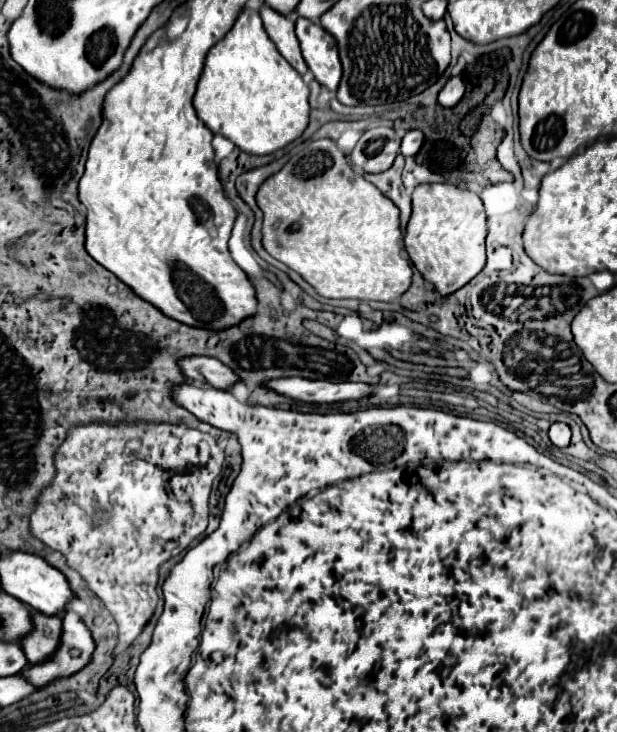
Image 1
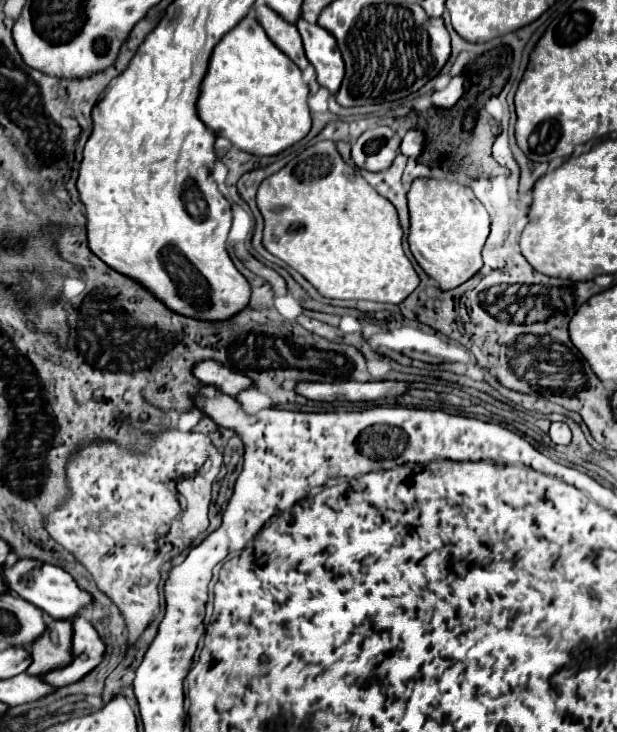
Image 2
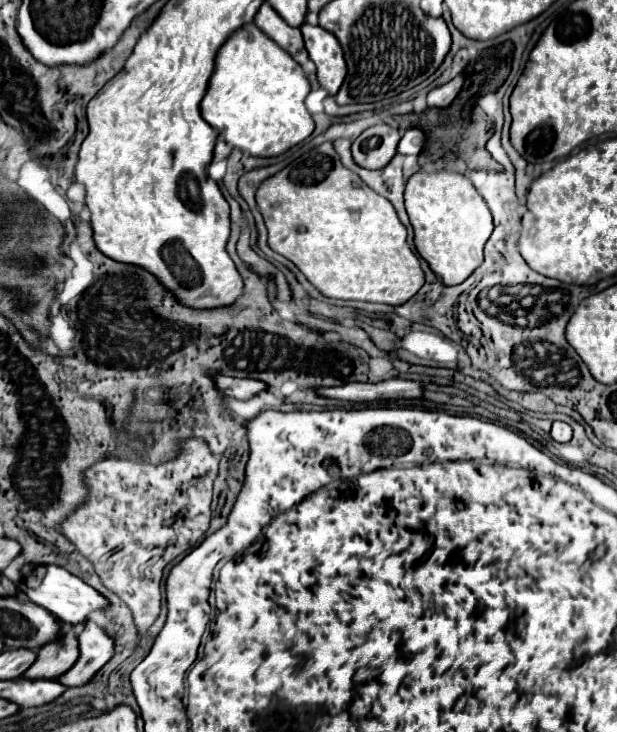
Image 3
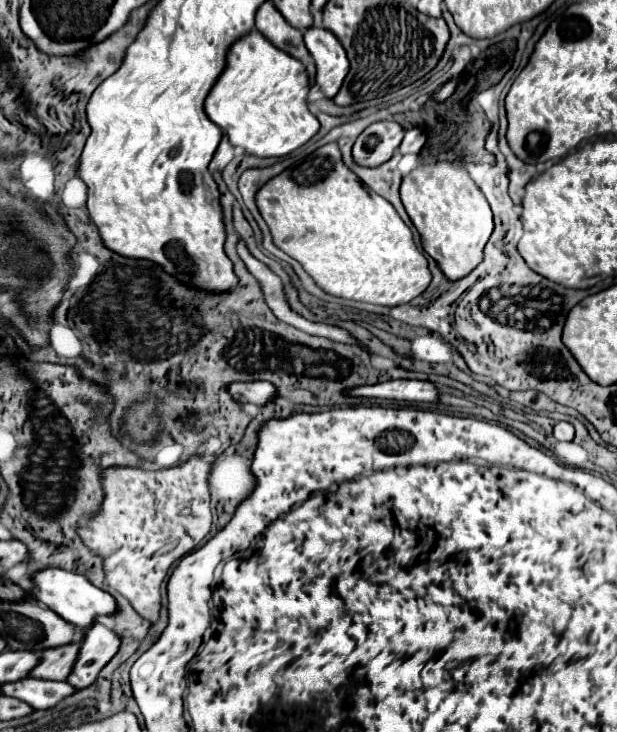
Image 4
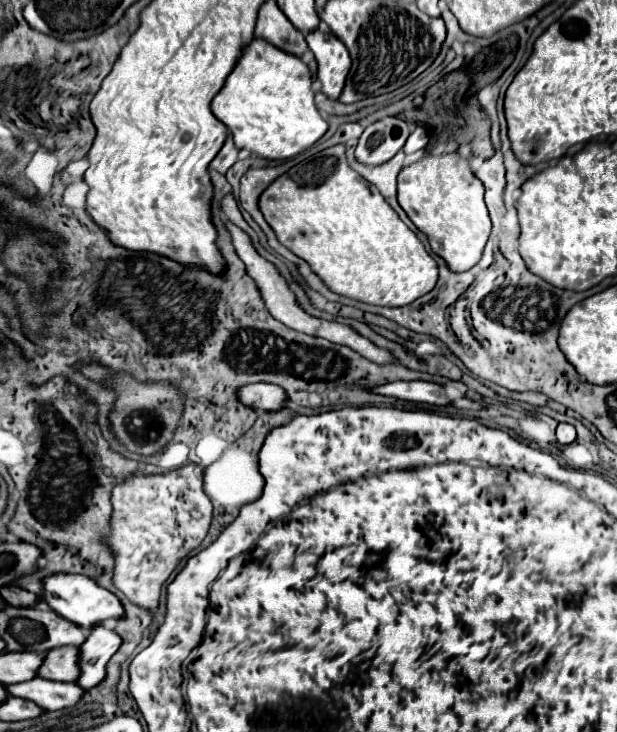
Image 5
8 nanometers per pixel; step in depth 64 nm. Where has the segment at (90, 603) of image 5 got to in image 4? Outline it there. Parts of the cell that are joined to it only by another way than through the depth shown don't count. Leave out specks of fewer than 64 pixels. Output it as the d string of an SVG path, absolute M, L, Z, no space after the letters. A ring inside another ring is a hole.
M48 568L46 570L46 586L38 586L40 590L34 592L36 600L40 600L42 604L46 604L50 610L54 610L60 618L64 618L66 622L70 622L76 628L88 628L88 624L94 624L96 616L112 616L118 608L116 608L116 600L92 586L84 576L80 574L72 574L68 570L60 570L60 568Z

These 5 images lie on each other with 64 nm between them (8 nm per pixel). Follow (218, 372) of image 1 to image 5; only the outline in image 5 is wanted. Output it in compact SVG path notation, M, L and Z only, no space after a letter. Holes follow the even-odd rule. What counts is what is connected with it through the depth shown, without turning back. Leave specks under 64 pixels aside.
M248 384L240 388L240 402L256 410L282 410L288 400L284 388L274 384Z

